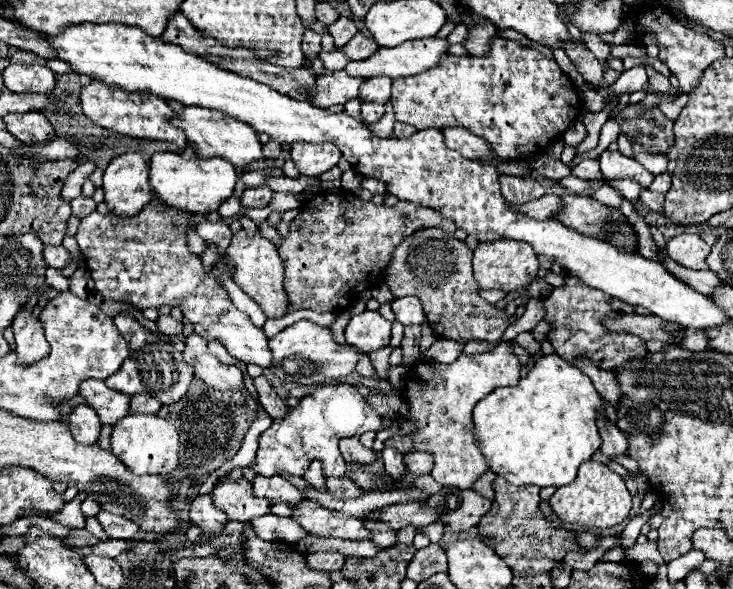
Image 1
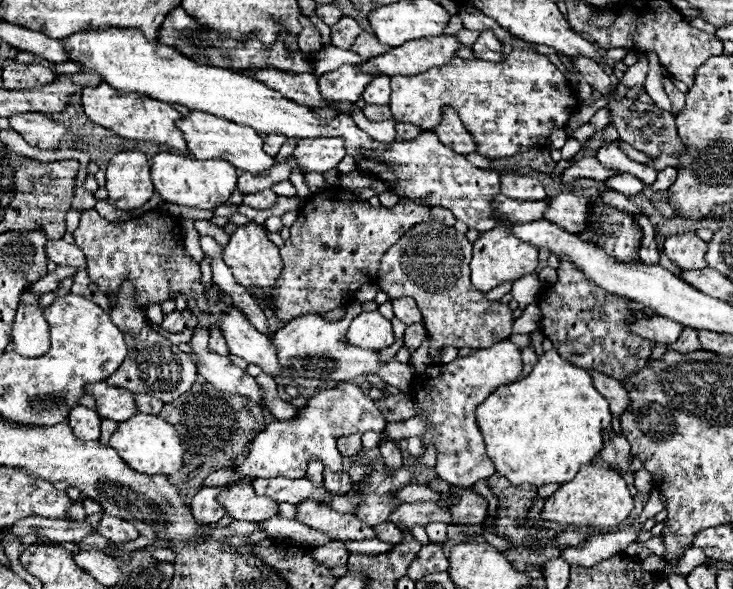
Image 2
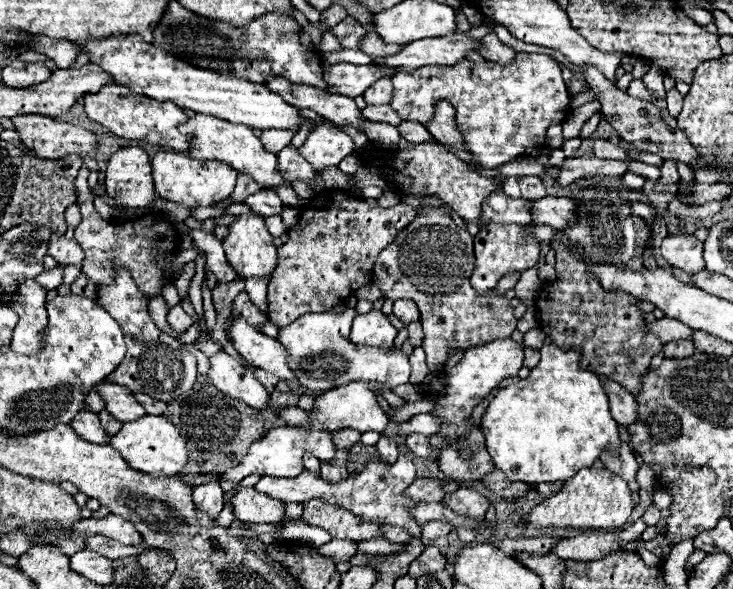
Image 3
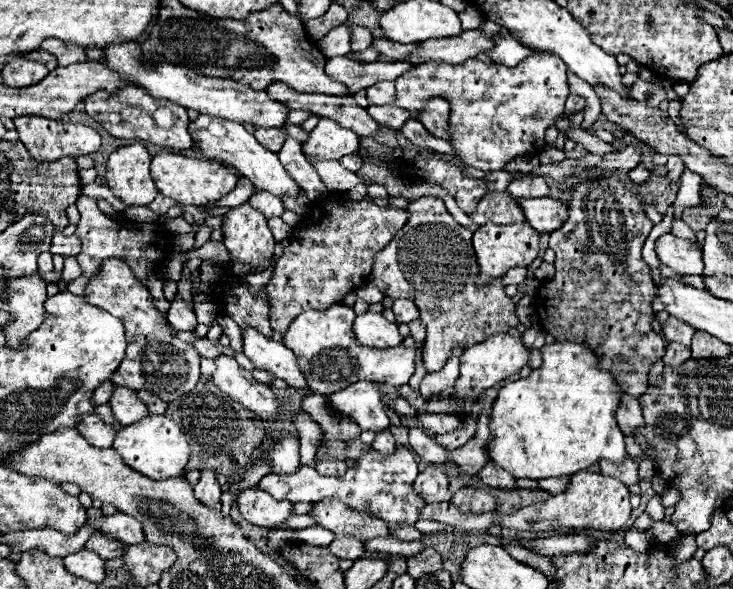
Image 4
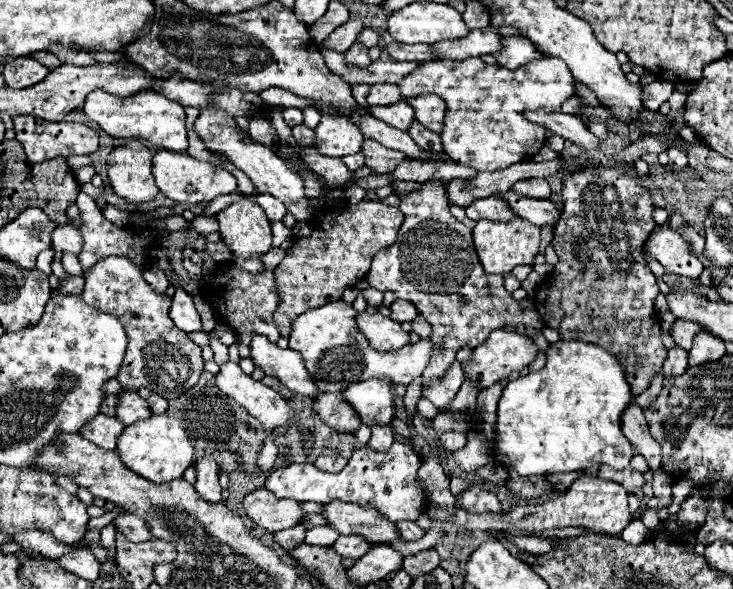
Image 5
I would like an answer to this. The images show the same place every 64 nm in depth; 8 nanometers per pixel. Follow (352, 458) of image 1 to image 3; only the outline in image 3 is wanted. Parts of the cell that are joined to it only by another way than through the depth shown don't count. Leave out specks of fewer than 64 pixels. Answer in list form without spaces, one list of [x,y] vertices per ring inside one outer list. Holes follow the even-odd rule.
[[[340,430],[340,432],[334,432],[332,440],[338,450],[350,450],[354,444],[360,442],[360,432],[358,430]]]

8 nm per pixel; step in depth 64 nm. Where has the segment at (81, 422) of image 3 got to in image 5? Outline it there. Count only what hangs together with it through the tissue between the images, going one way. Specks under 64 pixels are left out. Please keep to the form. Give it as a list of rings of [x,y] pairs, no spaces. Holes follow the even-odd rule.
[[[96,416],[92,420],[88,420],[88,424],[84,424],[84,428],[80,428],[80,436],[84,436],[86,440],[90,440],[92,444],[98,444],[104,450],[114,450],[116,448],[116,440],[122,434],[126,426],[122,422],[118,422],[114,416]]]

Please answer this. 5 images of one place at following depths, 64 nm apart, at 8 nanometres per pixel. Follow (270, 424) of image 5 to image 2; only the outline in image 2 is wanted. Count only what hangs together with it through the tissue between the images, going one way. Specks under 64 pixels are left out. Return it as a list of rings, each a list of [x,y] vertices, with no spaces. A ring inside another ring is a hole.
[[[202,328],[194,330],[192,340],[188,342],[192,346],[192,358],[196,362],[198,374],[212,384],[216,390],[242,394],[252,398],[256,404],[260,404],[260,388],[254,382],[254,378],[246,372],[234,366],[228,358],[220,354],[212,354],[208,349],[209,333]]]

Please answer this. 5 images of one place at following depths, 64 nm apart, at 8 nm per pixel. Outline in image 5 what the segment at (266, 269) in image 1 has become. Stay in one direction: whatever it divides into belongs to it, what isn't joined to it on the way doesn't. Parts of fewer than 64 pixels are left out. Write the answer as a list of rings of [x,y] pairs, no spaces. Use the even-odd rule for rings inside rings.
[[[244,198],[240,202],[230,204],[226,210],[222,210],[220,214],[216,214],[218,222],[220,222],[220,234],[222,234],[222,242],[232,250],[232,254],[240,260],[248,260],[248,258],[260,258],[270,252],[272,248],[272,230],[270,230],[270,220],[264,216],[264,210],[260,206],[256,206],[250,198]]]

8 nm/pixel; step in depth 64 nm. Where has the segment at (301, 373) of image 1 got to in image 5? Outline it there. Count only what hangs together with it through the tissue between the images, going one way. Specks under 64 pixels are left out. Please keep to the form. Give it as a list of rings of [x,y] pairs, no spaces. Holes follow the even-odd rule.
[[[338,300],[320,308],[312,308],[292,322],[288,346],[302,354],[304,366],[320,392],[342,392],[348,386],[370,378],[386,378],[392,380],[392,384],[408,386],[424,372],[432,356],[432,342],[428,338],[408,344],[396,352],[378,352],[368,346],[366,338],[358,330],[356,316],[358,312],[350,304]]]

